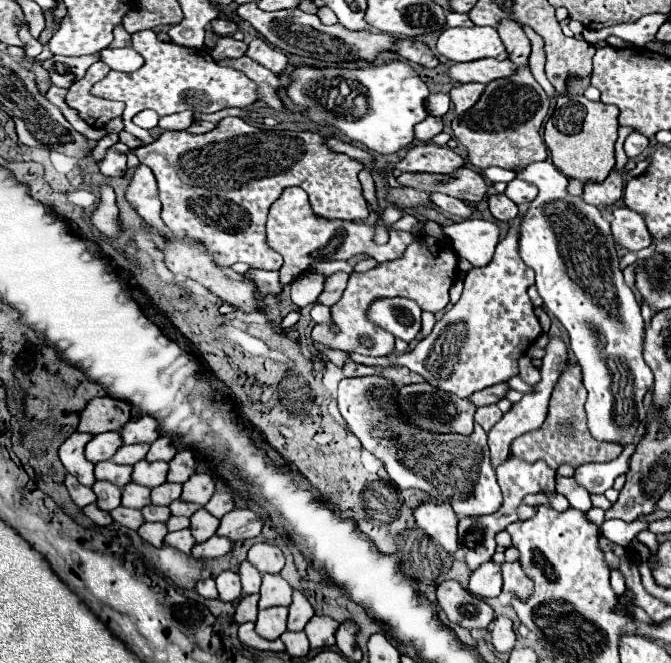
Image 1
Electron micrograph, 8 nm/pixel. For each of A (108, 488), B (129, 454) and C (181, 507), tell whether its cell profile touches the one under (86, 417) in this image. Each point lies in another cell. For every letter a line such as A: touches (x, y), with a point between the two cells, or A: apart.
A: apart
B: apart
C: apart

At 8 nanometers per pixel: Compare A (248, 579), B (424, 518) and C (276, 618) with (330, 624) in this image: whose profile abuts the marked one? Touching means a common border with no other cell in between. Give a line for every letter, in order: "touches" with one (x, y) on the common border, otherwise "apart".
A: apart
B: apart
C: apart

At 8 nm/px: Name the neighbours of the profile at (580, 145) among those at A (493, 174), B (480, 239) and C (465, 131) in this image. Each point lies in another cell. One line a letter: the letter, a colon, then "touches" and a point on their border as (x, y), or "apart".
A: apart
B: apart
C: touches (546, 144)

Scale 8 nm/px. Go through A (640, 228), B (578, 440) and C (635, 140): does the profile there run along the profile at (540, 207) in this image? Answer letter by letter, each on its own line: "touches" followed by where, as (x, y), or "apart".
A: touches (612, 233)
B: touches (585, 410)
C: apart

